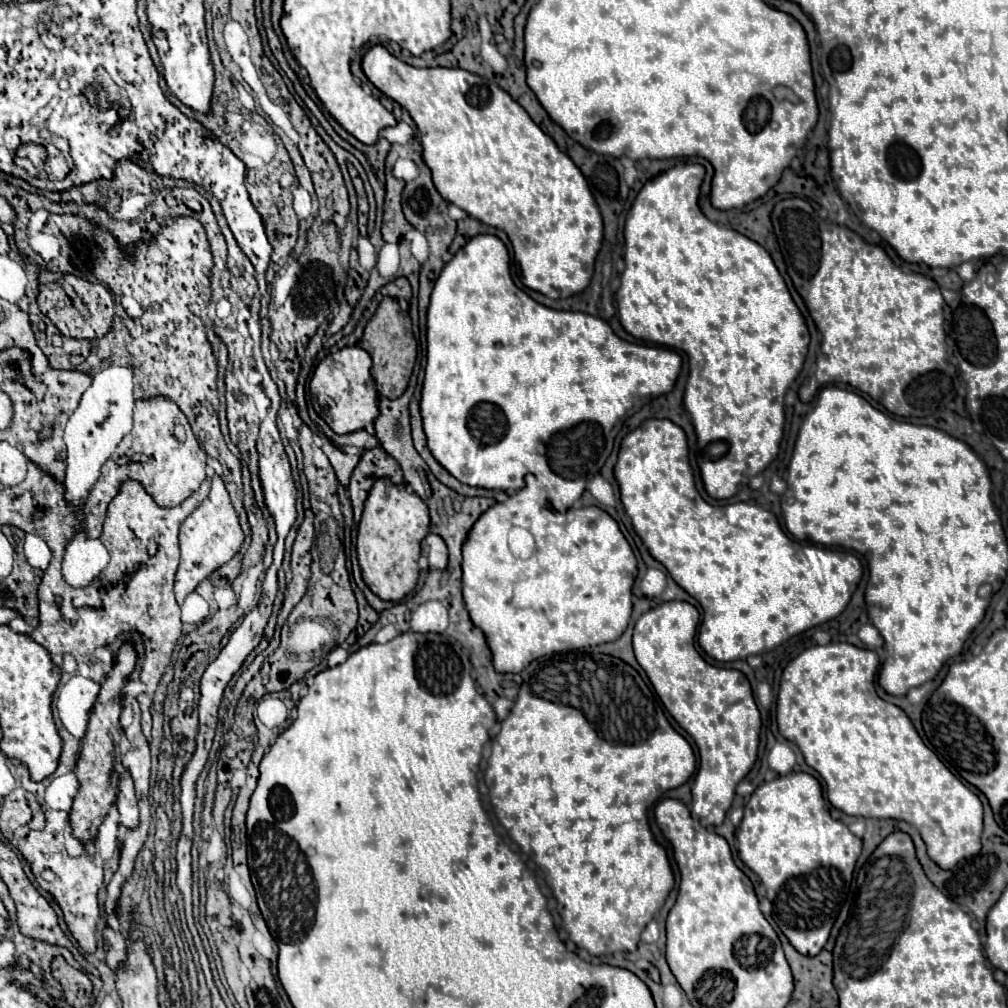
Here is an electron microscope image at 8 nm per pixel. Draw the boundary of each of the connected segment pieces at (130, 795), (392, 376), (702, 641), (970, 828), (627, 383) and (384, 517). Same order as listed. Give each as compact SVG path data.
M120 771L120 775L118 775L116 807L120 813L120 823L124 827L138 825L138 805L136 805L136 795L134 795L134 781L128 771Z
M384 297L378 305L376 313L368 321L362 337L362 347L372 357L372 377L376 381L376 389L380 397L386 399L398 399L408 385L408 379L412 375L412 367L416 361L416 339L412 335L410 317L400 311L400 305L396 299Z
M648 419L622 441L618 461L614 465L614 477L620 487L620 501L626 515L648 553L660 561L672 579L702 605L704 617L698 633L698 645L716 661L736 661L766 653L786 639L834 619L848 605L862 577L858 557L848 551L790 539L780 529L772 511L752 503L732 503L726 507L706 503L694 487L686 435L668 419Z
M832 641L828 645L814 645L806 651L802 651L794 661L790 661L782 673L782 679L780 679L780 691L778 691L778 703L776 703L776 721L778 721L778 731L782 737L786 737L788 741L796 743L798 749L802 751L804 755L804 761L816 769L820 773L820 777L824 779L826 783L826 789L828 789L828 801L844 811L846 815L854 815L854 817L874 817L874 819L902 819L910 825L914 825L922 837L922 841L926 843L926 851L928 851L928 857L940 867L940 869L952 869L956 867L962 859L966 857L972 857L980 851L980 833L982 833L982 803L978 799L976 793L972 793L960 779L956 779L946 767L944 763L922 743L920 735L916 733L912 721L906 717L906 713L892 705L892 703L886 703L882 701L878 695L876 695L876 689L874 689L874 675L876 675L876 669L878 669L878 655L870 649L858 649L854 645L850 645L847 642Z
M476 235L472 237L454 257L450 263L444 265L440 277L434 283L432 295L430 295L430 307L428 307L428 353L426 353L426 375L424 375L424 387L422 387L422 399L420 399L420 413L424 423L424 433L428 441L428 449L434 455L434 459L460 483L472 485L472 487L484 487L484 489L500 489L500 491L518 491L524 485L524 475L532 473L538 483L548 491L548 503L558 513L564 513L568 507L572 507L574 501L580 499L580 495L586 489L586 483L592 475L598 473L598 469L604 465L612 451L610 433L612 429L622 423L626 417L634 415L644 403L650 399L668 393L678 377L682 359L676 351L666 347L652 347L652 345L636 345L622 341L614 335L610 325L598 317L576 313L576 311L556 311L548 309L534 299L530 299L524 291L520 291L512 277L510 277L510 257L506 245L494 237L494 235Z
M386 479L376 483L364 505L356 551L364 583L382 601L400 601L416 587L420 541L426 537L428 525L428 507L414 491L396 487Z

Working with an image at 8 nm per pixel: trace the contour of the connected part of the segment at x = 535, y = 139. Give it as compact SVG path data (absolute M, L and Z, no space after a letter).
M374 45L372 49L368 49L368 53L362 59L362 71L384 95L388 95L390 99L400 103L410 113L410 117L414 119L414 123L418 127L420 143L422 143L422 159L428 165L428 169L432 171L434 187L438 189L442 199L448 201L448 203L454 203L456 207L466 211L472 219L478 219L478 221L482 221L486 225L492 225L492 227L498 227L498 229L506 231L506 235L508 235L508 239L512 243L512 249L514 249L514 259L518 261L518 265L522 269L522 283L528 289L538 291L538 293L542 293L546 297L558 299L558 297L568 297L572 293L578 293L590 283L590 277L592 277L592 271L594 271L594 261L596 261L598 249L602 245L602 215L600 215L596 203L592 203L592 193L588 191L588 183L586 183L584 175L580 175L580 169L572 163L572 159L568 159L556 147L556 143L536 123L532 123L528 113L504 89L500 89L494 81L482 79L482 77L478 77L474 73L468 73L464 69L446 69L446 67L418 69L418 67L406 65L400 59L396 59L394 55L390 55L382 45Z

